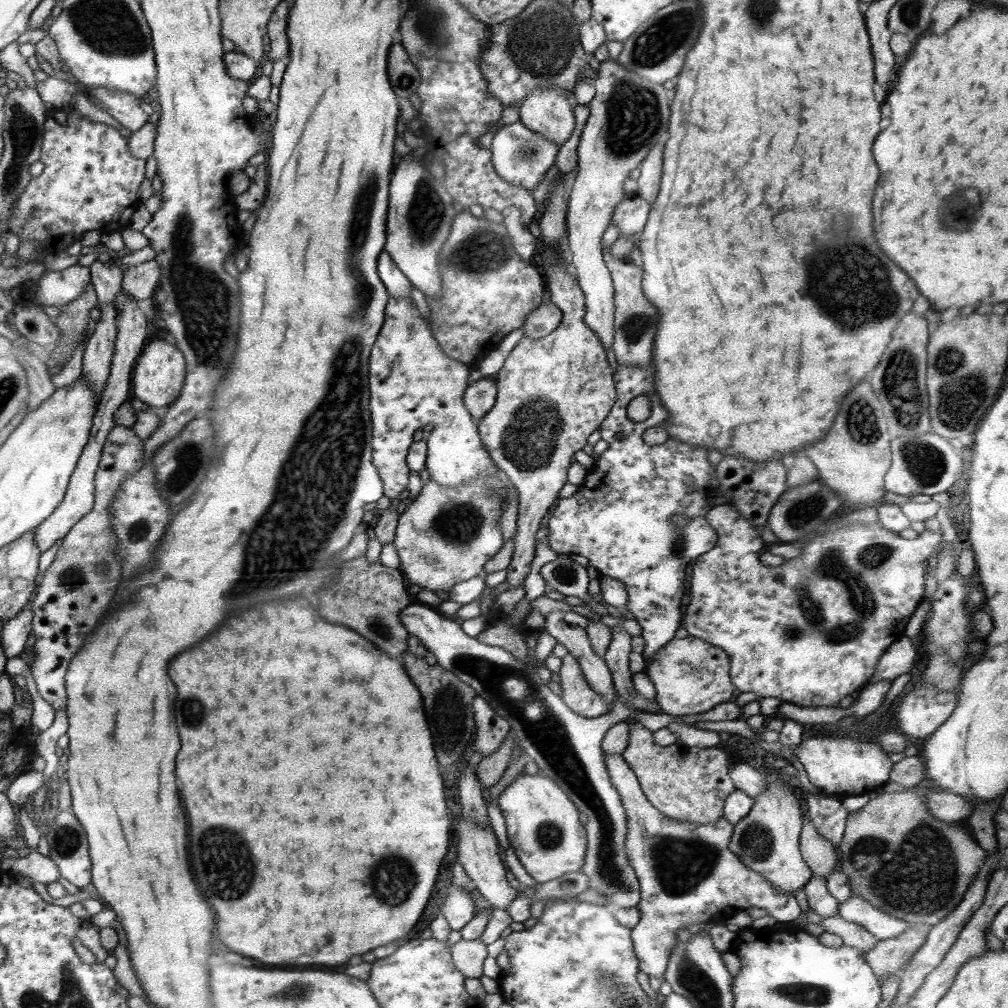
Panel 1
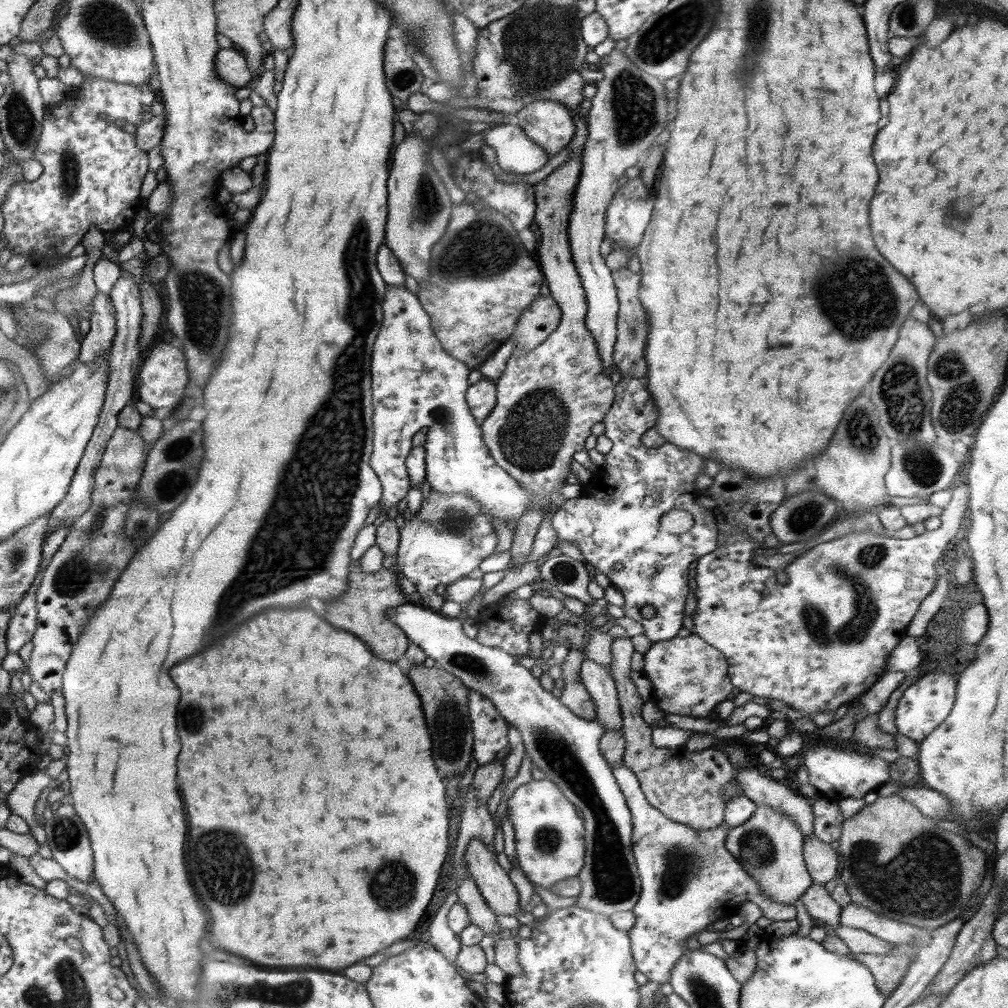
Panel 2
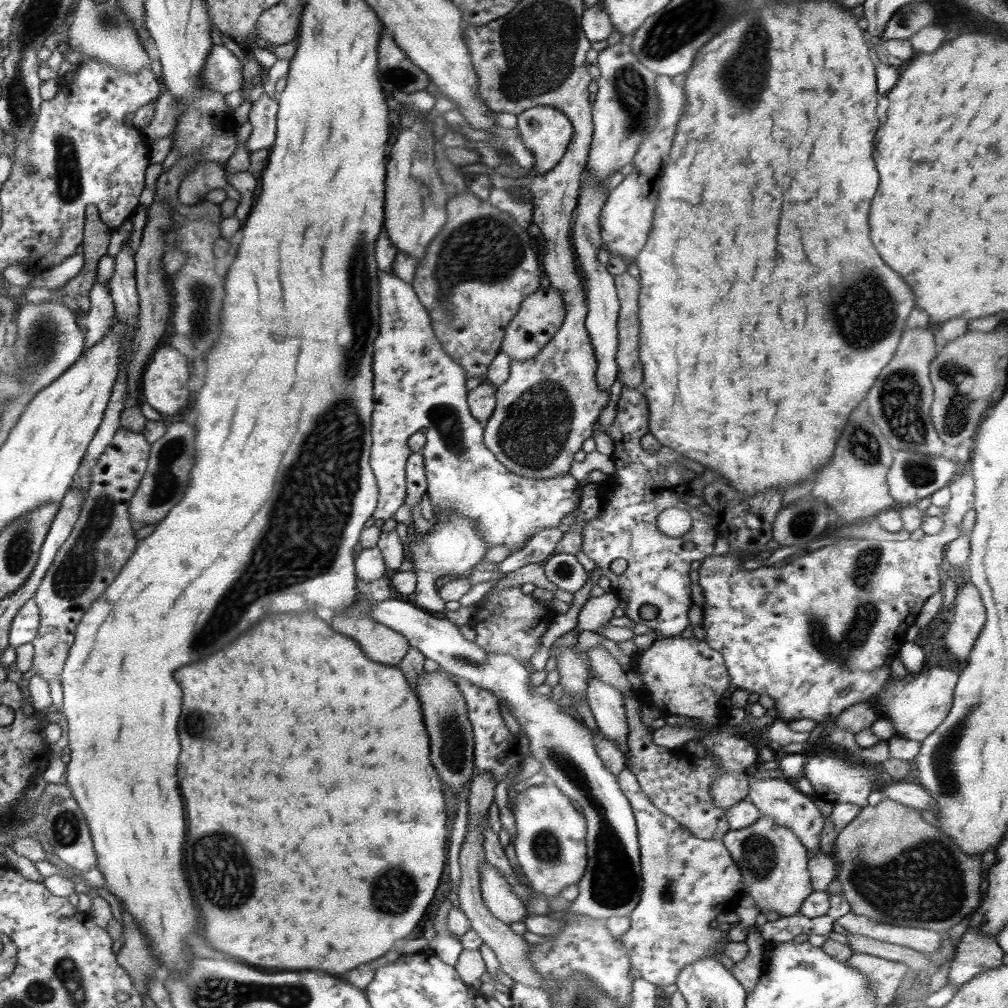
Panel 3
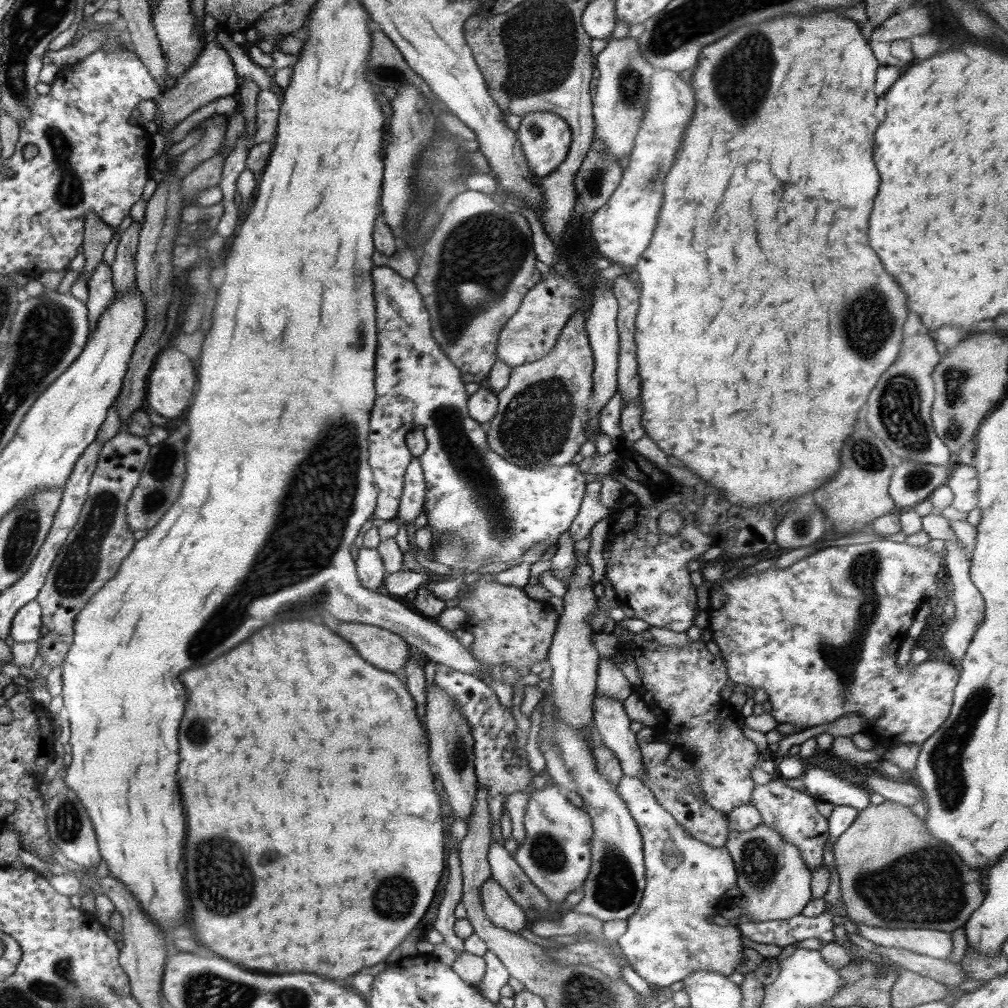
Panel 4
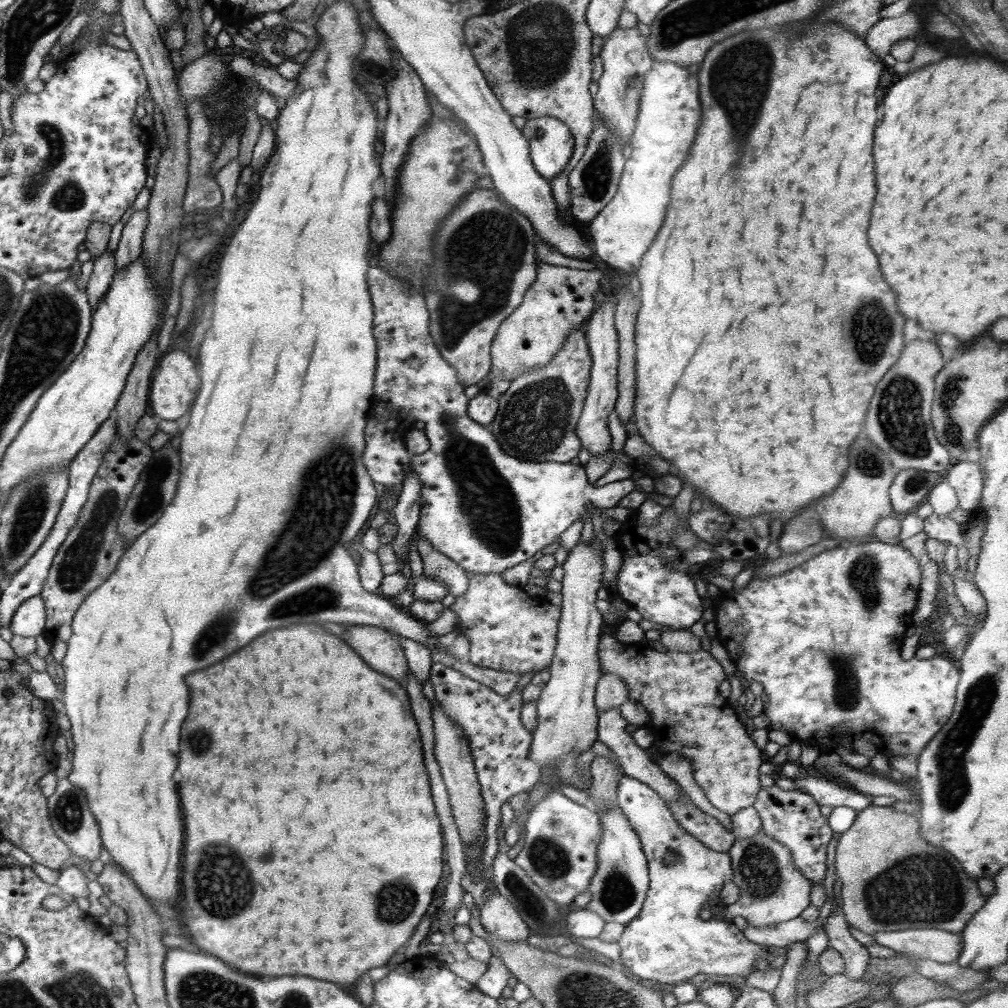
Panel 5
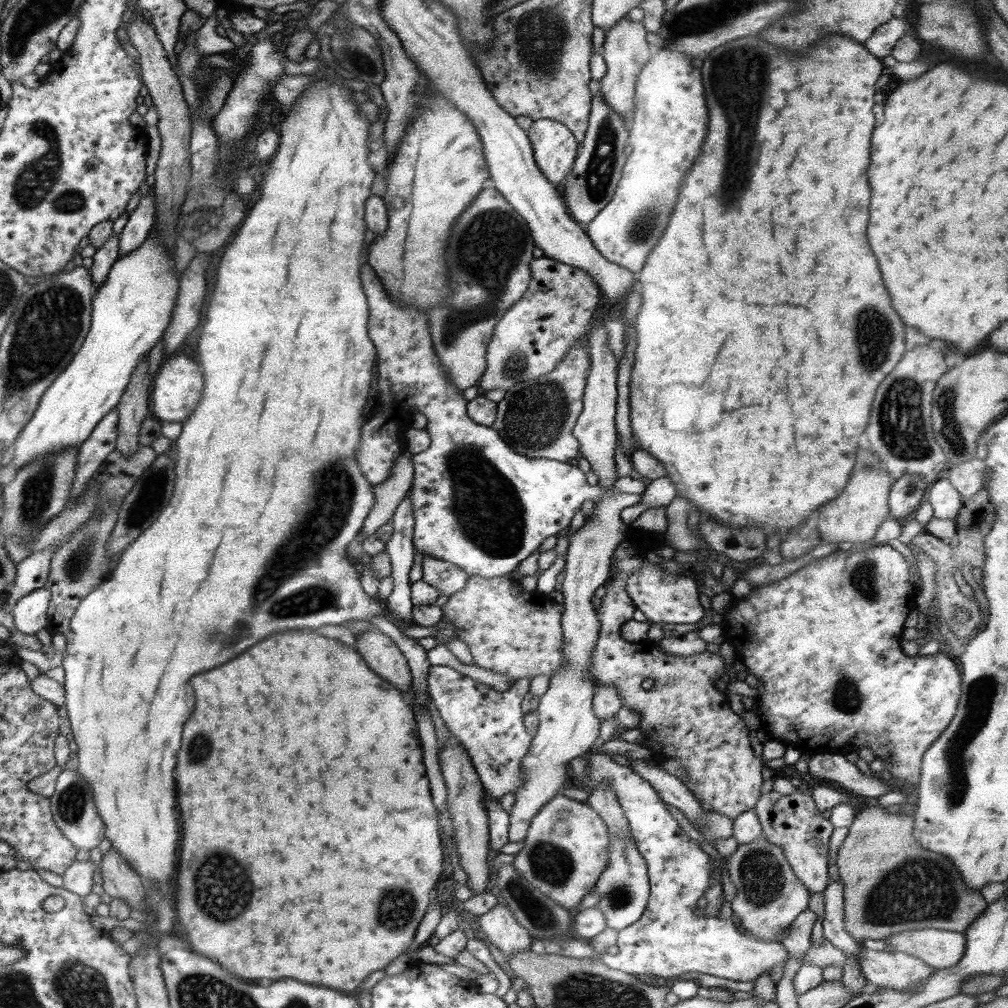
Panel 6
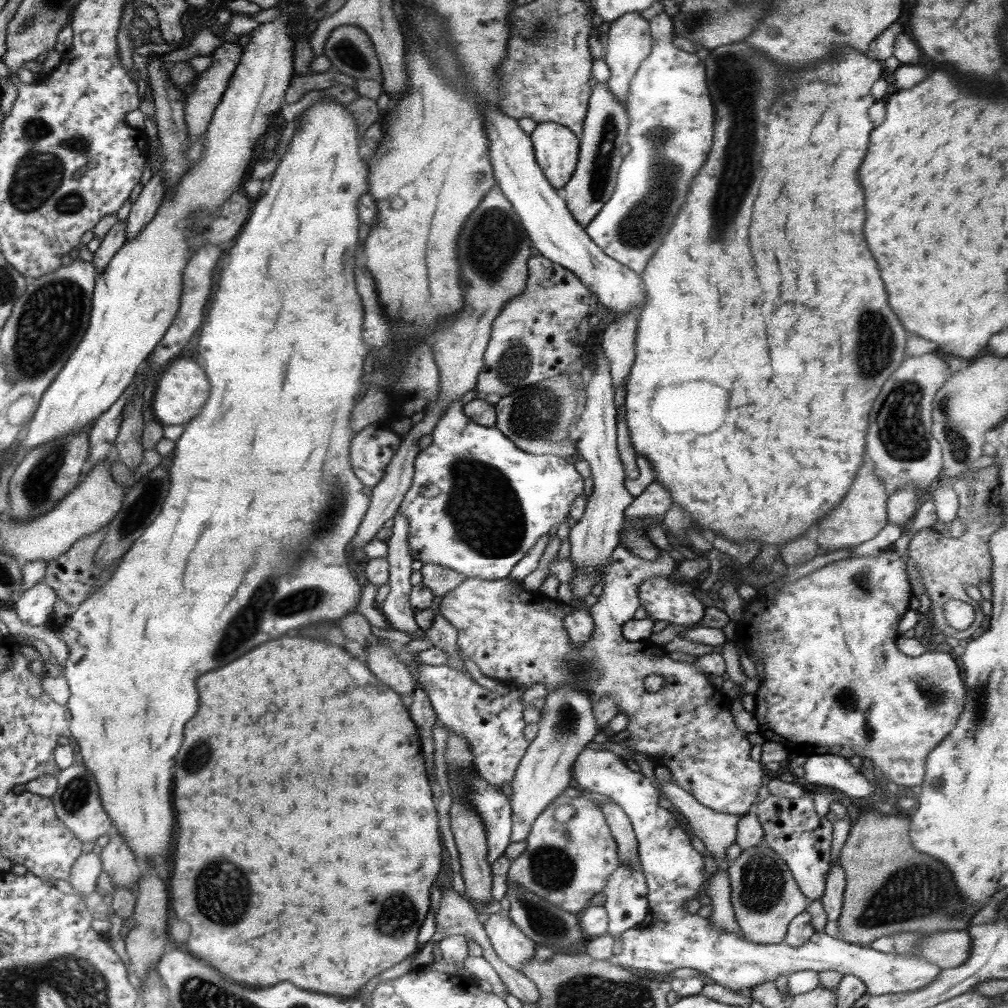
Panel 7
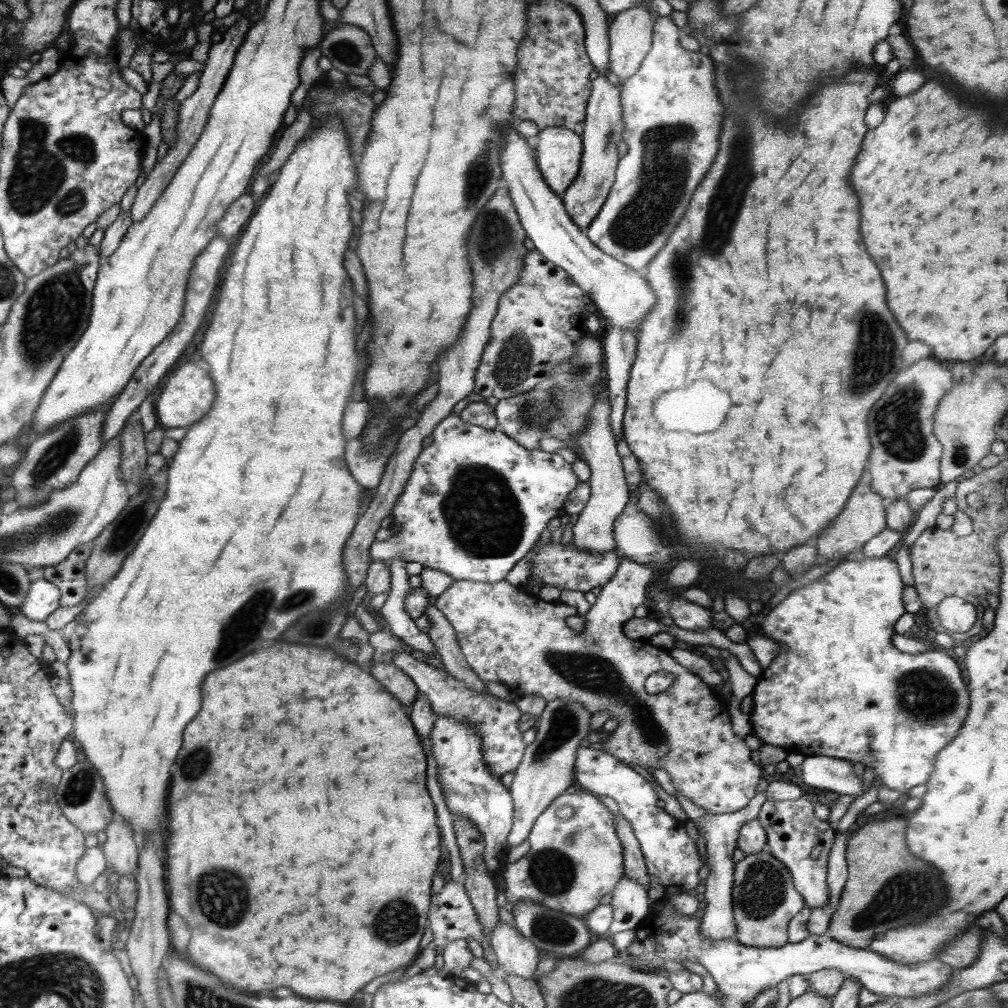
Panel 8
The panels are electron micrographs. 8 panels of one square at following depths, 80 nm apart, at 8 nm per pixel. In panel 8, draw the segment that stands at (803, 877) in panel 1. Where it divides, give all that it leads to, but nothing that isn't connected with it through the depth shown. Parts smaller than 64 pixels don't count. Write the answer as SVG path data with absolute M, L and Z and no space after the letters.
M767 849L746 855L734 866L733 890L736 932L732 938L746 947L773 948L786 945L788 923L805 905L786 866Z

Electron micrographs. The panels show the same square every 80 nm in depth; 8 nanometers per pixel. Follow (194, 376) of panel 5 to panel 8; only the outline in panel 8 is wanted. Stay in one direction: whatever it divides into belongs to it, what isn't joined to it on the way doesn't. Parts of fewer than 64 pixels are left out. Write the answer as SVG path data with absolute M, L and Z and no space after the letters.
M186 362L178 366L173 372L169 371L168 378L164 381L164 387L160 390L160 398L155 404L156 416L164 426L168 428L189 428L196 424L212 408L214 402L214 381L202 368L198 368L192 362Z

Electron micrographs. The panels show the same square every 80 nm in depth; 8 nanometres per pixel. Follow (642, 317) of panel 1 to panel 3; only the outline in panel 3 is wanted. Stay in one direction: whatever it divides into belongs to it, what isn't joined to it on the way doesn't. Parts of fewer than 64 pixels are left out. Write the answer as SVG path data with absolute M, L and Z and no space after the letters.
M627 270L614 275L620 308L617 318L617 379L622 385L636 389L643 383L640 363L639 279Z

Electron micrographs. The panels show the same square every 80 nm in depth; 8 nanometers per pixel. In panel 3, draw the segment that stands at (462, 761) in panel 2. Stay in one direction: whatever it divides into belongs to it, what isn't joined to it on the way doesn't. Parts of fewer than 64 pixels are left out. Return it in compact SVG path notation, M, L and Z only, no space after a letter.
M440 668L434 672L423 671L416 686L415 692L421 702L424 724L430 738L430 760L441 782L448 784L451 792L459 799L459 792L467 786L467 782L471 782L476 771L473 755L474 732L467 713L465 698L451 676L447 676L447 673Z

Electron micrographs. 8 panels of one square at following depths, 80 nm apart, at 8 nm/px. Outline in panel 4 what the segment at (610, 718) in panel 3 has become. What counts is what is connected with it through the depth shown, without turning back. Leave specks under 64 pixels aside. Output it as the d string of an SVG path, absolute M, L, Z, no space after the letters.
M597 694L593 702L593 722L600 733L602 741L620 761L622 772L626 776L638 779L645 776L641 750L637 743L636 728L624 705L615 698Z

